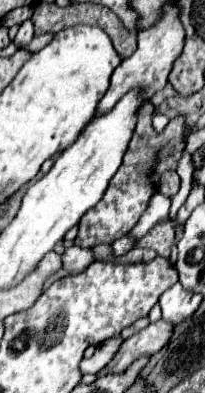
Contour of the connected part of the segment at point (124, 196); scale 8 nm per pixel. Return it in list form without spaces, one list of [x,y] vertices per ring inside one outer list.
[[[146,103],[140,109],[138,125],[136,125],[134,137],[130,141],[128,153],[124,155],[124,163],[112,177],[108,191],[98,201],[98,205],[88,209],[88,213],[80,219],[80,231],[76,237],[76,245],[92,247],[98,243],[112,243],[112,241],[116,241],[116,237],[124,237],[132,231],[132,227],[138,223],[140,215],[146,211],[150,197],[158,191],[160,175],[168,169],[176,169],[178,159],[182,157],[182,149],[184,149],[184,129],[186,129],[186,121],[182,117],[176,117],[158,135],[152,129],[150,105]]]

